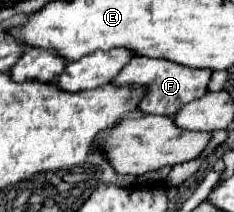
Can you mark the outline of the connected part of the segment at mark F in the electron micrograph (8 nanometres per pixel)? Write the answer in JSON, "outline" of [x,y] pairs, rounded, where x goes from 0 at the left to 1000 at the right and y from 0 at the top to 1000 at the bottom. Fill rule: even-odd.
{"outline":[[[573,269],[573,288],[556,288],[538,307],[538,325],[521,325],[521,344],[504,344],[504,363],[479,392],[487,401],[564,401],[564,392],[624,401],[632,410],[632,448],[607,467],[598,514],[615,533],[735,552],[795,486],[880,448],[897,363],[906,363],[897,325],[812,325],[812,316],[761,307],[744,288],[692,288],[692,278],[641,278],[641,269]]]}

